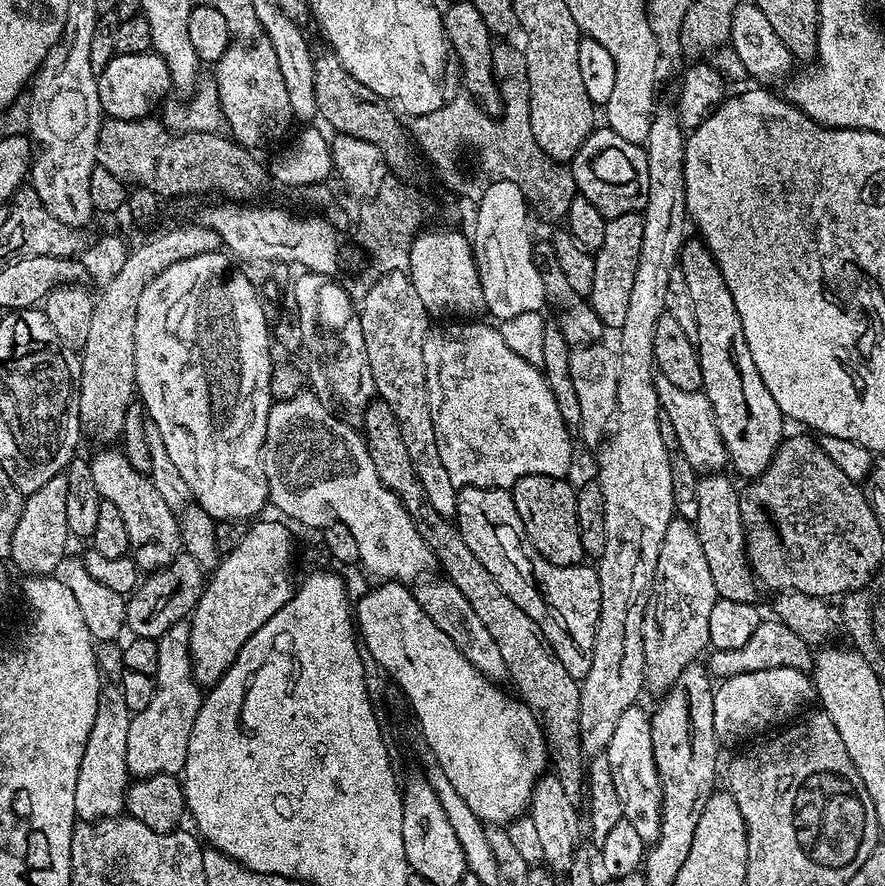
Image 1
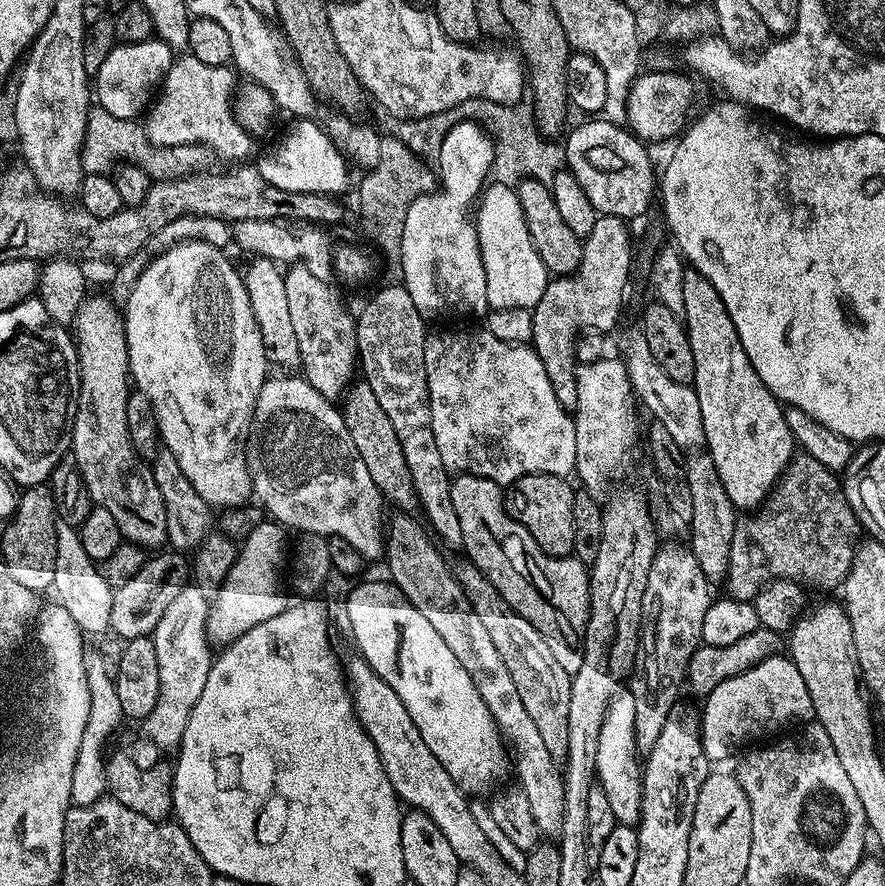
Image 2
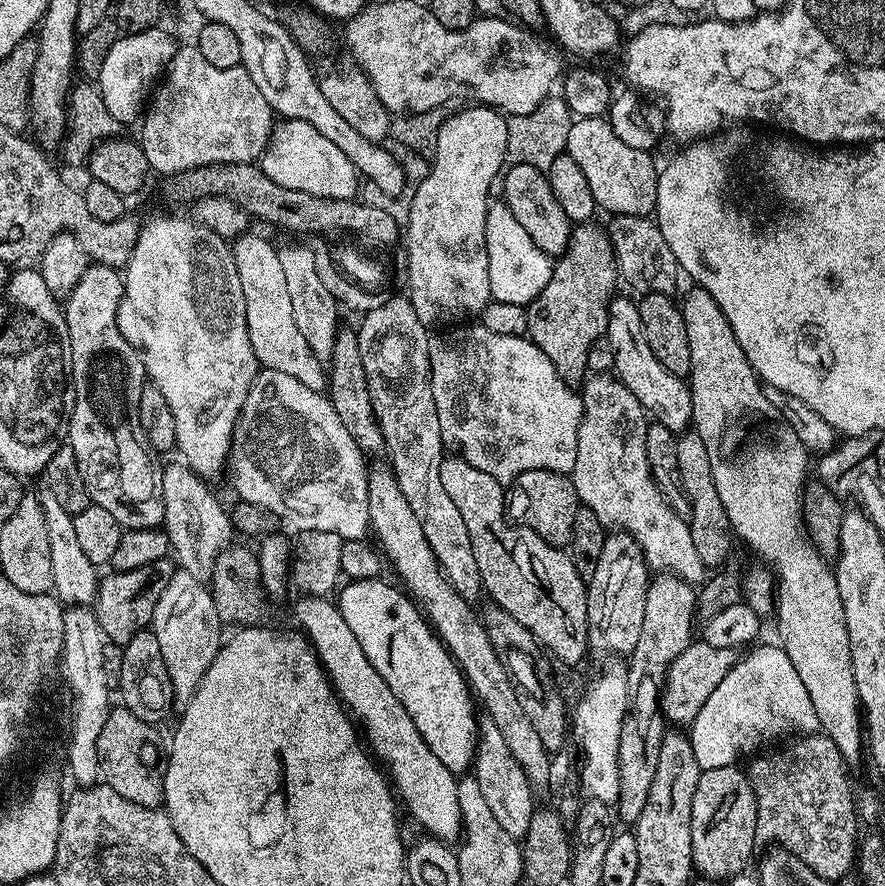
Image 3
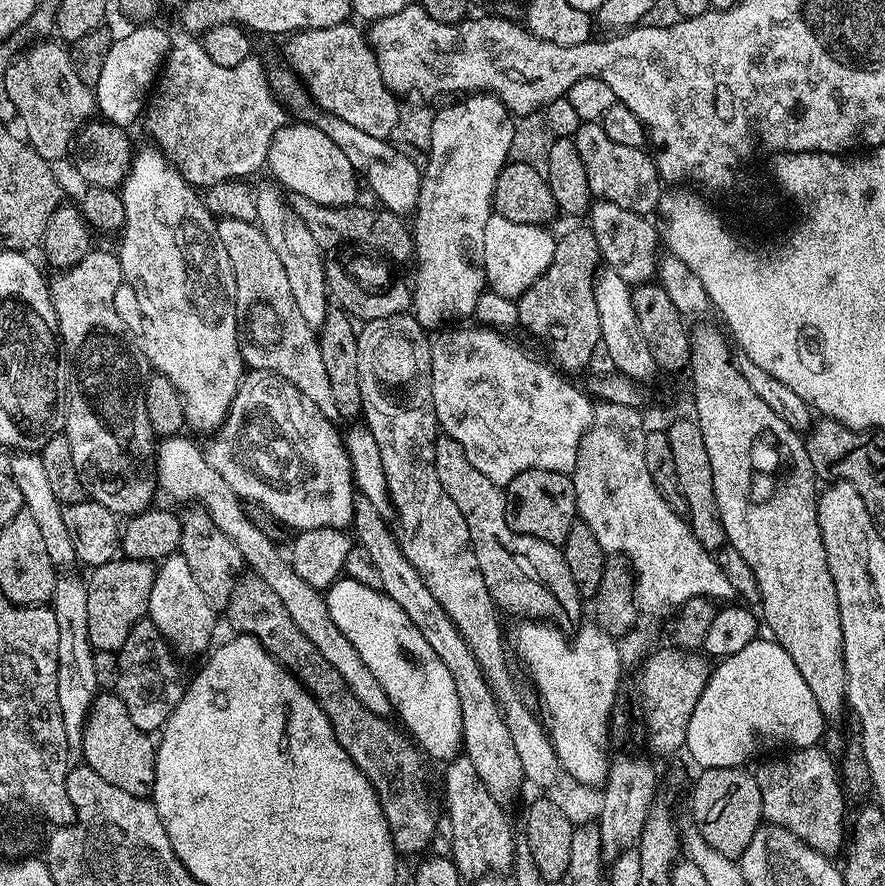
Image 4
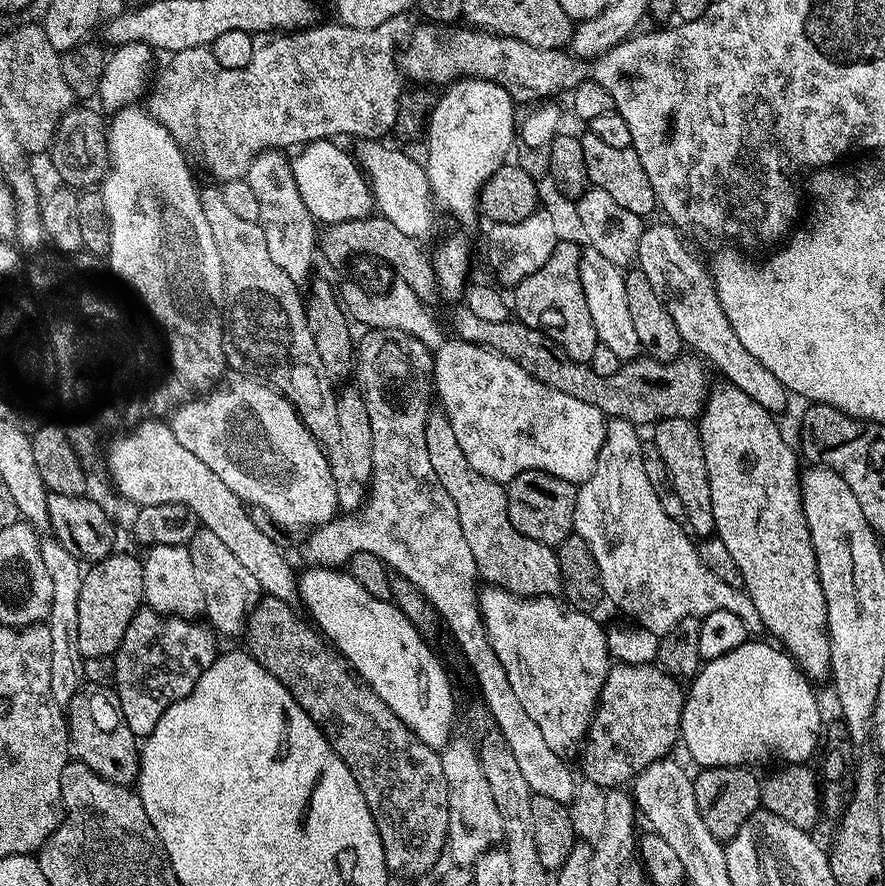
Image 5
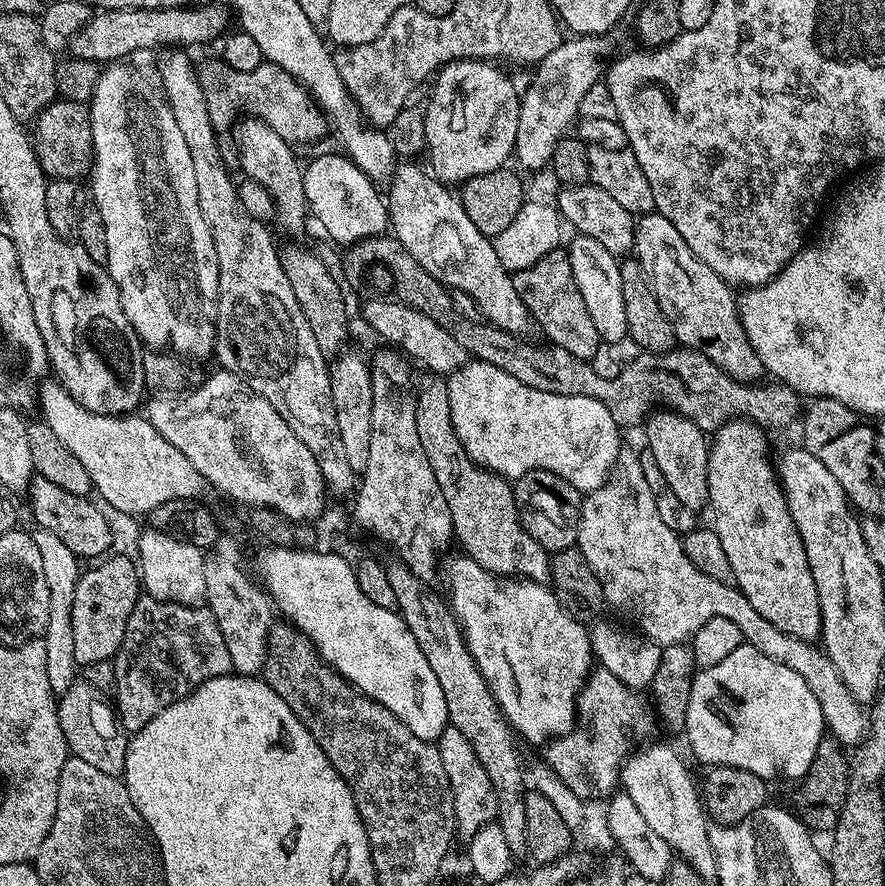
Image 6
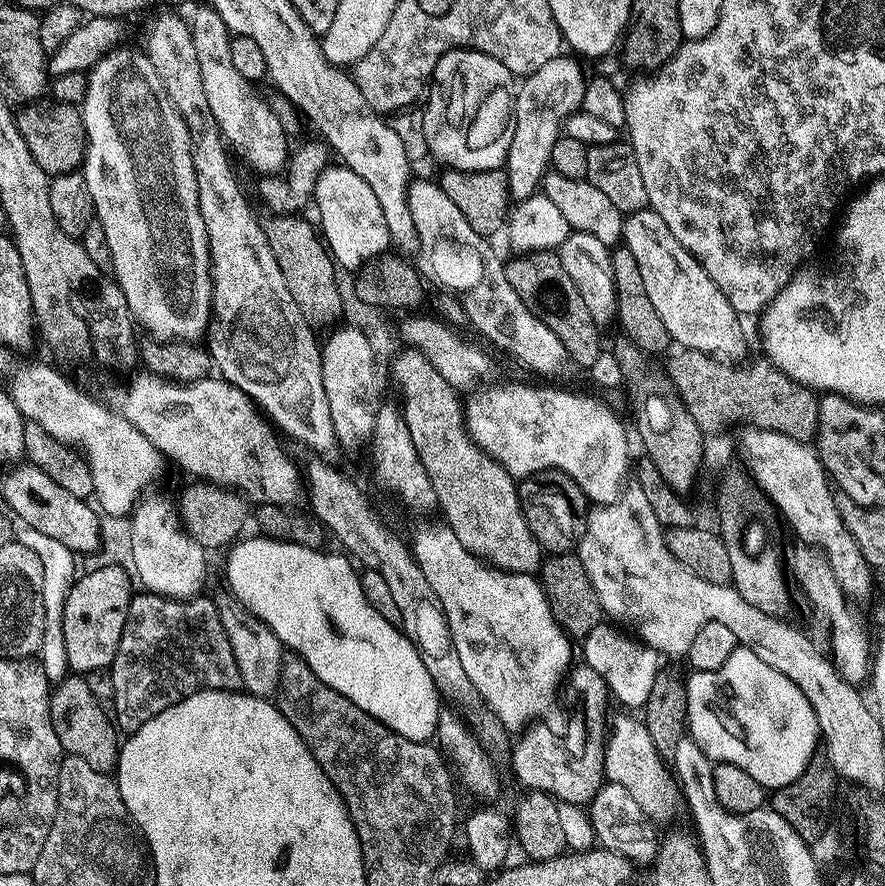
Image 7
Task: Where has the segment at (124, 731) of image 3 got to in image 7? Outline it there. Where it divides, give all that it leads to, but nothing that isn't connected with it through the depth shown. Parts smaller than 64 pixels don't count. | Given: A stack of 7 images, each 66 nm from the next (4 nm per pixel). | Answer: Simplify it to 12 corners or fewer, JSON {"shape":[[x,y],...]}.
{"shape":[[85,677],[50,692],[50,718],[70,756],[111,773],[121,741]]}

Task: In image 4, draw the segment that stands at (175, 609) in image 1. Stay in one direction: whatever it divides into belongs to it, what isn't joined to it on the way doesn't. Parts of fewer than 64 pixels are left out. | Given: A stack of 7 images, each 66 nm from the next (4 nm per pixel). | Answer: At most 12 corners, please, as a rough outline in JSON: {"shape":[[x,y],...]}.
{"shape":[[117,558],[87,577],[88,641],[119,653],[148,614],[157,565]]}

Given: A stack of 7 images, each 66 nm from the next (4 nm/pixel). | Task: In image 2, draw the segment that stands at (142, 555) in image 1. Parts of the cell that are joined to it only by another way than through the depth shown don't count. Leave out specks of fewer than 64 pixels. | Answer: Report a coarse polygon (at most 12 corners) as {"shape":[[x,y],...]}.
{"shape":[[104,296],[80,303],[70,455],[93,505],[145,550],[162,490],[128,437],[128,343]]}

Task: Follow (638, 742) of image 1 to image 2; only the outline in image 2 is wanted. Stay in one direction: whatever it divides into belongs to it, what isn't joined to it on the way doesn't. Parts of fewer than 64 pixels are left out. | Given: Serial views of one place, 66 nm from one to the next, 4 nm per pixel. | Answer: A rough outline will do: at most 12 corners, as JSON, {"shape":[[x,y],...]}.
{"shape":[[636,697],[612,699],[596,778],[617,821],[640,823]]}

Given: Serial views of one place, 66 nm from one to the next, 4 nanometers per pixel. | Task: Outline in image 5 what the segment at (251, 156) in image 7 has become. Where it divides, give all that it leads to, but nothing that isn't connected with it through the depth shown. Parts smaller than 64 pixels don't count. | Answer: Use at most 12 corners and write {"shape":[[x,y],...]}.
{"shape":[[260,152],[246,179],[270,258],[297,286],[318,260],[318,224],[289,157]]}

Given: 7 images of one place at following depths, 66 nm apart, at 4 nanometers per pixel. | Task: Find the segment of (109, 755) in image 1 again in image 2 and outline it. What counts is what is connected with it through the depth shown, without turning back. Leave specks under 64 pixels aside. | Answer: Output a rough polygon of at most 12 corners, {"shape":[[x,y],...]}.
{"shape":[[87,657],[90,718],[70,778],[72,804],[108,792],[104,743],[125,723],[116,681]]}

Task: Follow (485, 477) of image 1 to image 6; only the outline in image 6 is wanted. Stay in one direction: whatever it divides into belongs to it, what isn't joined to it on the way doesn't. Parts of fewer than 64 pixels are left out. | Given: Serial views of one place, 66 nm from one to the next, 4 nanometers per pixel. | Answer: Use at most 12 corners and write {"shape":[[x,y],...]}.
{"shape":[[469,359],[447,377],[475,464],[603,488],[622,429],[594,398]]}

